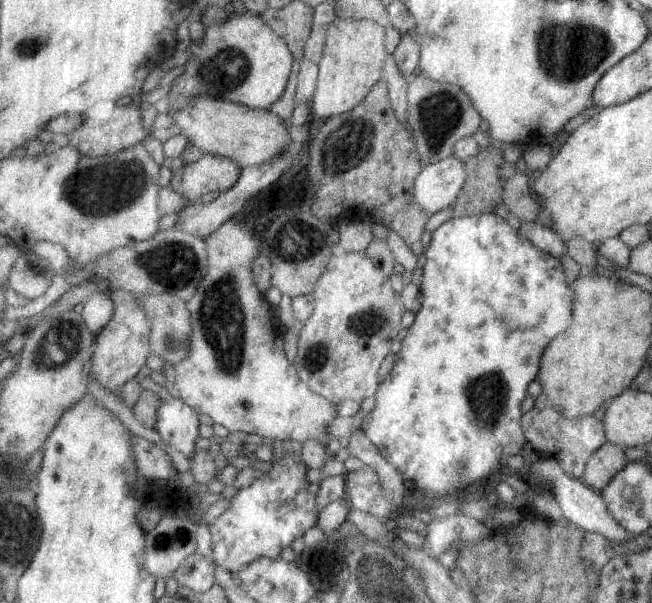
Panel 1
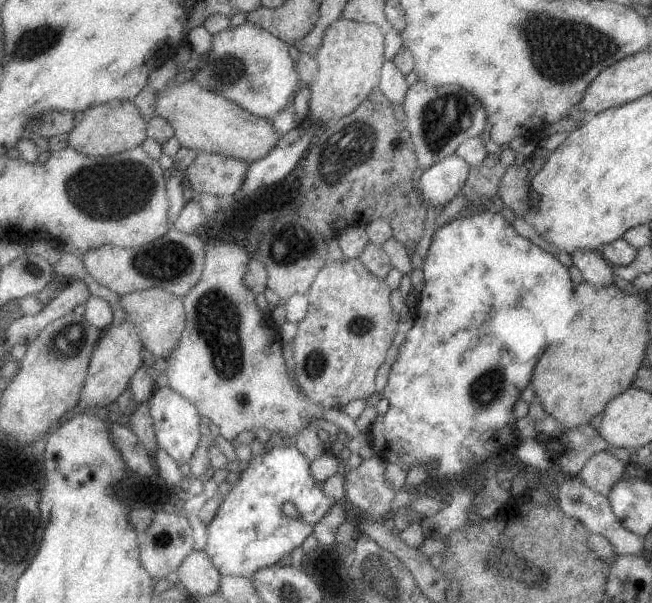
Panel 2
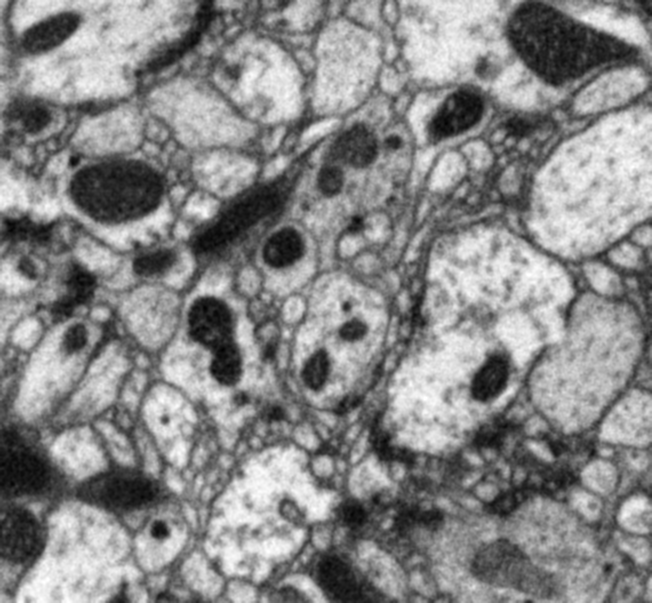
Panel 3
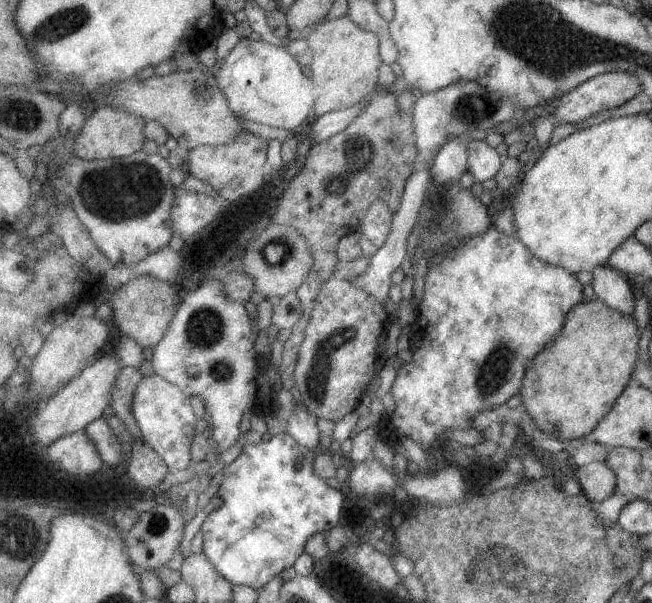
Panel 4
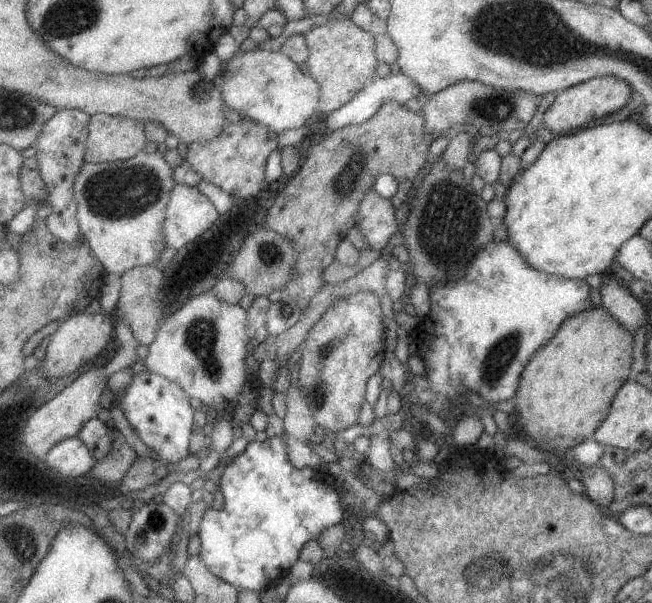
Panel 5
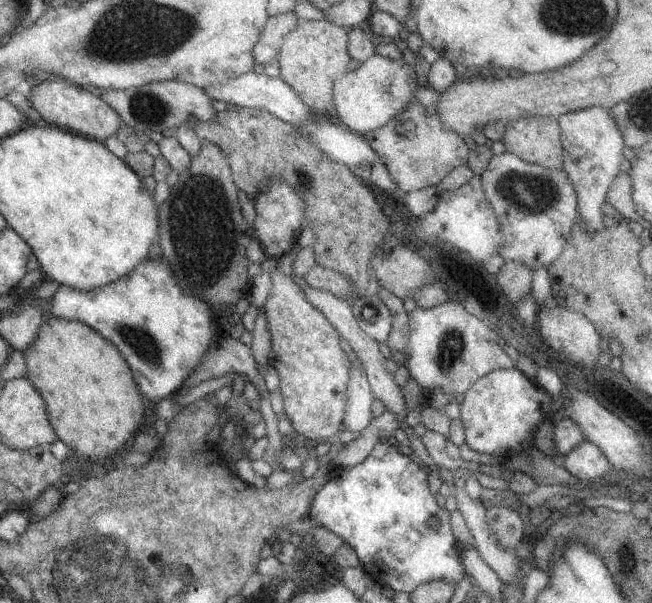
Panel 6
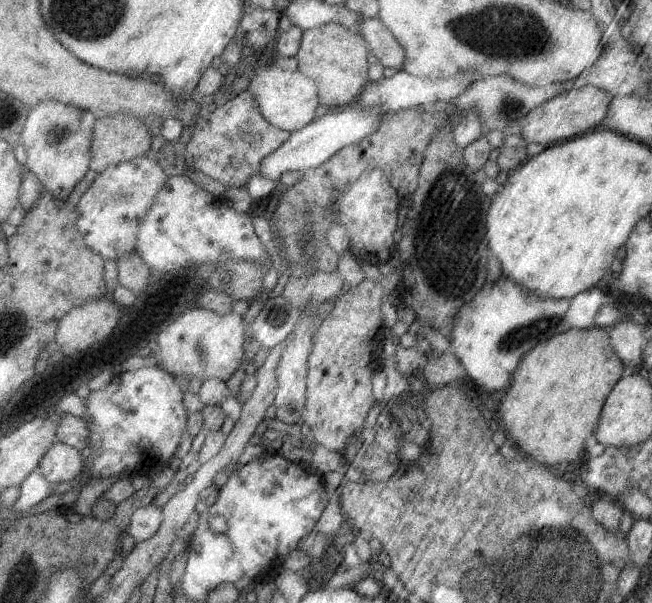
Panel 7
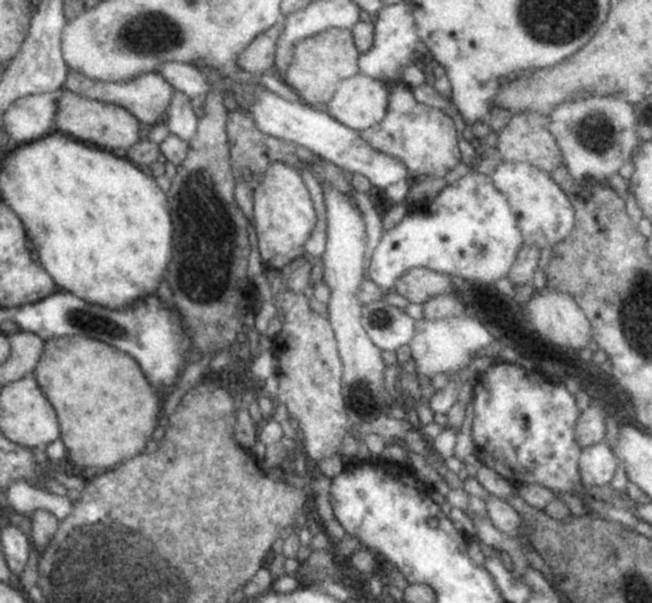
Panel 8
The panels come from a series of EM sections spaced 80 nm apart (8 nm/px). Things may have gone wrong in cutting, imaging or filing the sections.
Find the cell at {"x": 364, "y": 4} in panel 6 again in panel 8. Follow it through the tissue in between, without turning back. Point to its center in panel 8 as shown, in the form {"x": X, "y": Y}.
{"x": 339, "y": 12}

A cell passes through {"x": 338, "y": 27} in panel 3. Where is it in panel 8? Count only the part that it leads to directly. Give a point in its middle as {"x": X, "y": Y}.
{"x": 319, "y": 63}

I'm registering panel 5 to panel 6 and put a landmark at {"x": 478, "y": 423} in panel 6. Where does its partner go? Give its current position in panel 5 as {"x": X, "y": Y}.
{"x": 173, "y": 423}

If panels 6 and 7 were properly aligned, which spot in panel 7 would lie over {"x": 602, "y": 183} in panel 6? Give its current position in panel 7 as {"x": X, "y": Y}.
{"x": 49, "y": 183}

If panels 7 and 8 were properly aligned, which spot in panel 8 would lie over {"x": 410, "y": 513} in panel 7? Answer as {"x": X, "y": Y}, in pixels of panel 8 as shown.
{"x": 241, "y": 513}

